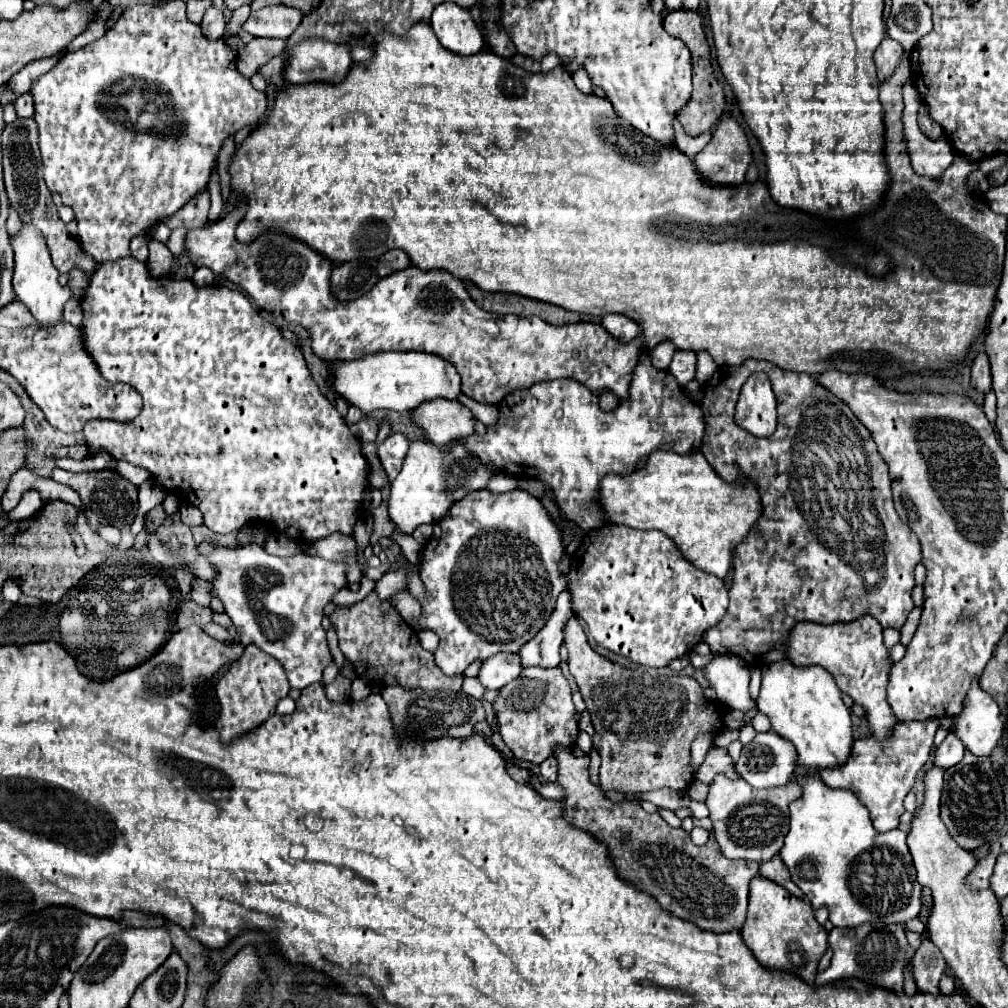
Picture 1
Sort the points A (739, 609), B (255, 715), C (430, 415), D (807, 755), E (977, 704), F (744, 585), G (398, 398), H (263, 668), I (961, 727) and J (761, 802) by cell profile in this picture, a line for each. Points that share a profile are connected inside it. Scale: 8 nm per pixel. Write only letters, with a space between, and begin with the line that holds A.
A F
B H
C
D
E I
G
J

